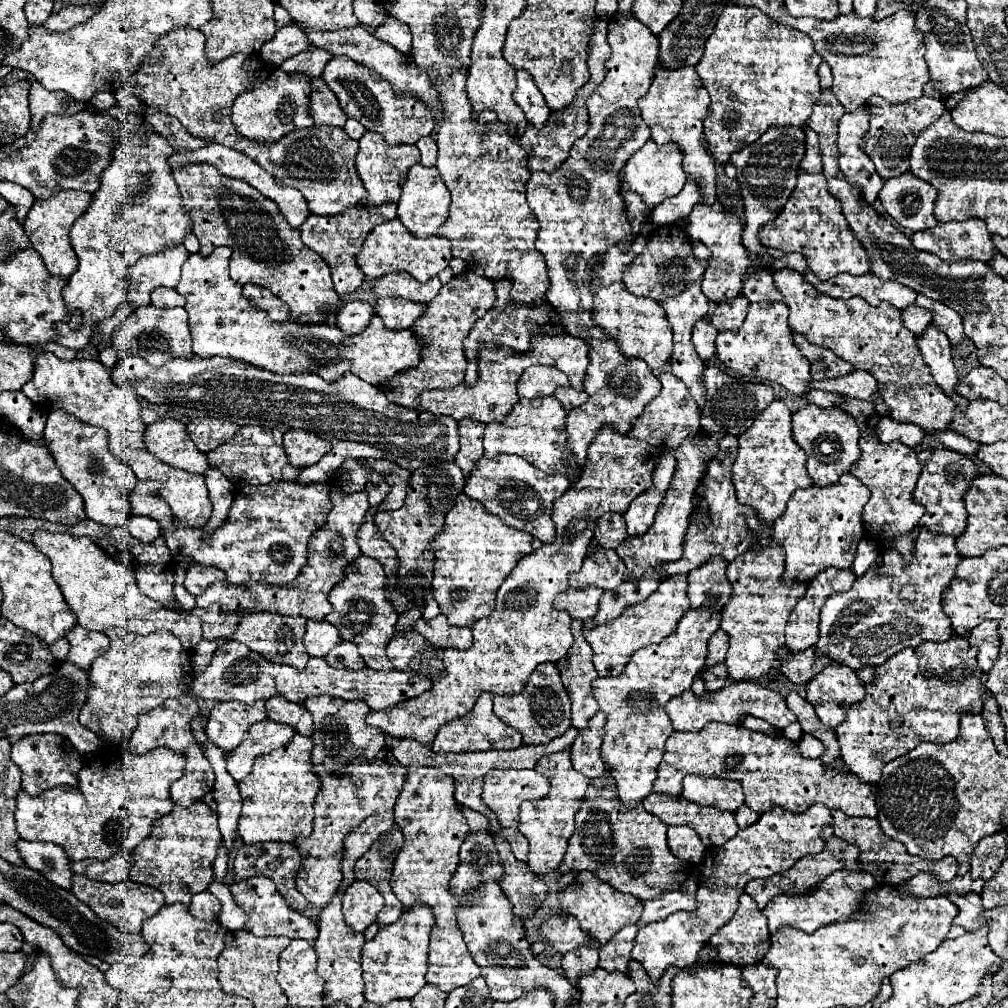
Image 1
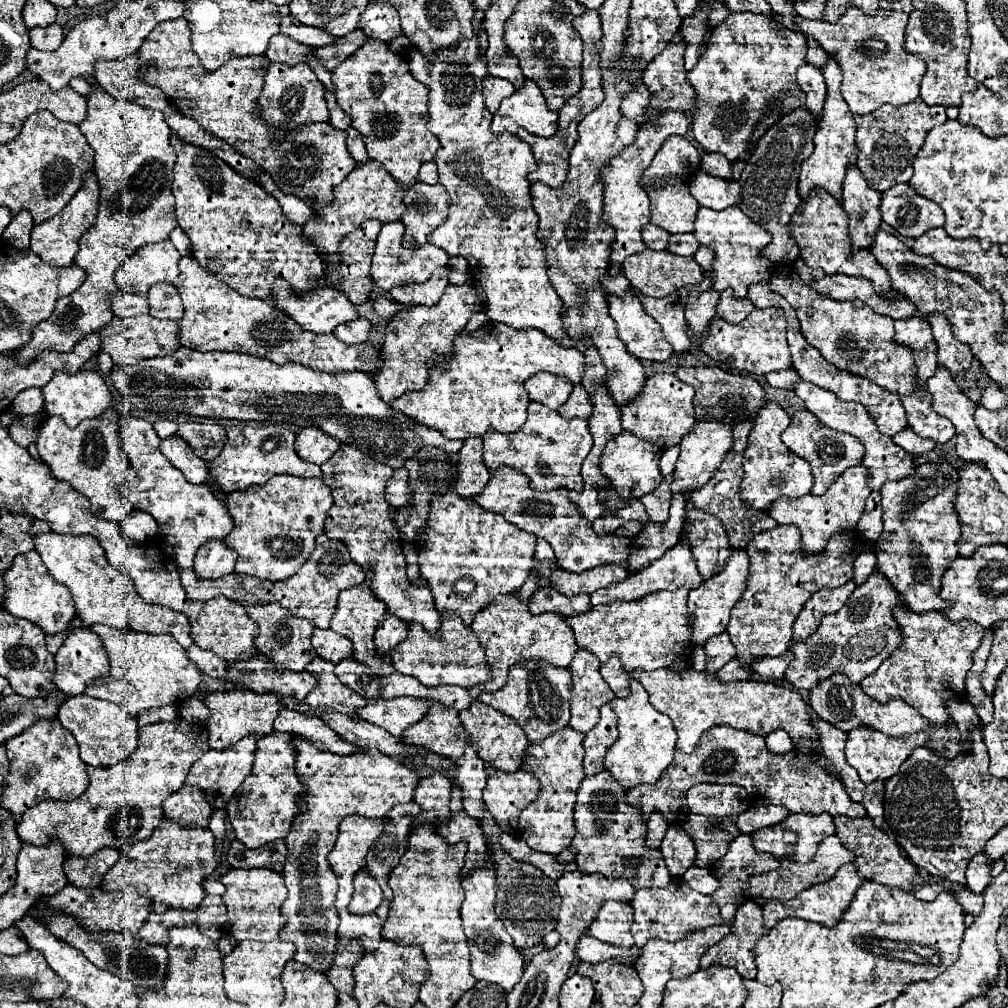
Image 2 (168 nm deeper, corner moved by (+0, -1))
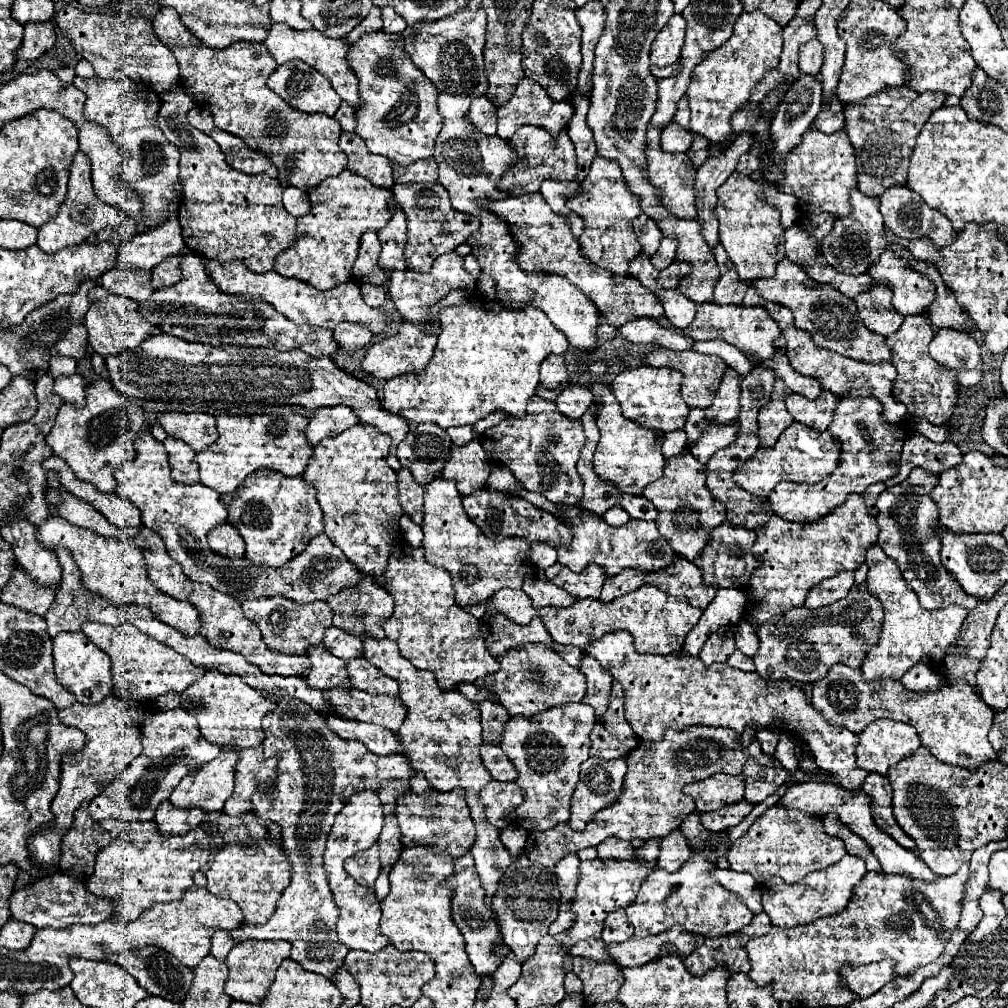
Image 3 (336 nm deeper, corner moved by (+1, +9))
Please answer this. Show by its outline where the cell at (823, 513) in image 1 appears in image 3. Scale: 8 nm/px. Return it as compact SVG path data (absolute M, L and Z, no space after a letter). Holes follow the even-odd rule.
M840 398L834 410L834 420L828 426L828 432L832 432L842 442L842 458L838 468L828 476L828 480L822 480L816 484L816 488L804 488L802 484L792 482L780 482L768 496L774 514L782 516L790 522L802 522L812 524L824 518L824 514L832 512L836 506L840 506L850 494L862 494L870 484L882 482L892 478L898 468L892 468L888 460L900 462L900 452L904 440L910 436L910 426L906 422L888 424L880 418L880 402L872 398ZM858 424L864 424L872 436L872 444L868 444L858 428ZM882 432L882 434L880 434ZM888 450L888 452L886 452Z

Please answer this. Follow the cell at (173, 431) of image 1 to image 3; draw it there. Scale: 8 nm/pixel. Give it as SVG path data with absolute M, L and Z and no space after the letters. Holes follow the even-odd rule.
M168 436L164 440L166 452L170 456L170 468L172 468L172 478L184 484L192 484L198 482L198 468L196 468L196 452L184 444L178 438Z

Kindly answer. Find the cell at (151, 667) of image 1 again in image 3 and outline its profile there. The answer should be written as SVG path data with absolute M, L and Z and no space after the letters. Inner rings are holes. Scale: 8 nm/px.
M100 622L84 624L82 632L102 648L112 660L112 674L114 674L114 694L120 698L132 698L138 702L154 700L164 692L184 692L190 684L194 684L206 670L194 666L188 658L178 654L174 648L158 642L152 636L142 634L134 624L118 624L108 626Z

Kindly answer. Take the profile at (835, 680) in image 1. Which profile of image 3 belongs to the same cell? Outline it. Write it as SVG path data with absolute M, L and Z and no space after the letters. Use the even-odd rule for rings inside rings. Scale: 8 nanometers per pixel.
M836 664L822 680L814 682L812 706L820 710L830 724L844 726L856 734L878 718L906 722L916 728L922 746L926 746L940 762L954 766L976 768L978 764L996 758L996 752L986 738L994 710L988 708L964 680L944 680L944 688L940 688L940 692L910 692L900 680L874 680L868 684L860 670Z

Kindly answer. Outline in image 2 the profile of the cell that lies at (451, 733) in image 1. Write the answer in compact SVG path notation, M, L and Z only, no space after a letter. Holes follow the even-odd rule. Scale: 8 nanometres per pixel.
M475 700L469 710L461 712L461 722L463 722L463 728L469 732L473 744L477 746L477 752L482 760L487 760L489 766L494 766L503 772L515 772L521 764L521 754L525 752L525 746L529 740L525 738L525 732L517 726L517 722L513 722L513 718L509 718L507 714L501 714L501 712L499 712L499 716L501 716L501 720L497 718L497 714L491 706Z

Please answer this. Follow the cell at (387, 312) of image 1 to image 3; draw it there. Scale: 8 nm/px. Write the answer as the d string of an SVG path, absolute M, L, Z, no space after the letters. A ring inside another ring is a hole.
M362 284L360 286L364 302L372 308L380 308L386 302L386 290L384 286L374 286L374 284Z

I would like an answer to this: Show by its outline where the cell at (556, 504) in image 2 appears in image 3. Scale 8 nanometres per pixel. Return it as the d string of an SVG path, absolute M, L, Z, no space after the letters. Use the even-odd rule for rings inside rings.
M556 504L558 512L562 512L562 524L570 528L572 542L566 546L558 546L558 562L568 566L572 572L582 572L586 564L596 562L606 568L606 576L618 574L622 568L640 568L646 572L654 572L672 564L674 550L670 548L668 540L660 536L654 522L648 520L630 520L628 524L614 528L604 524L604 520L580 506Z

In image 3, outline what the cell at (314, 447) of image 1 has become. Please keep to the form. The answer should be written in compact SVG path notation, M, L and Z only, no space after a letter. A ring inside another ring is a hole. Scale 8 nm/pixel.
M324 406L310 416L306 426L306 438L310 446L316 446L320 440L336 436L356 424L356 416L348 406Z

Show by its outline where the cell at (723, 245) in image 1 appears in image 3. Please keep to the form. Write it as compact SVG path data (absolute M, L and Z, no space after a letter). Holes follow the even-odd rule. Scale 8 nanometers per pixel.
M734 172L724 186L718 188L718 202L714 206L714 216L720 222L718 236L728 258L732 260L742 282L752 282L754 278L770 278L776 264L784 254L784 230L780 228L780 212L764 202L760 192L760 182Z

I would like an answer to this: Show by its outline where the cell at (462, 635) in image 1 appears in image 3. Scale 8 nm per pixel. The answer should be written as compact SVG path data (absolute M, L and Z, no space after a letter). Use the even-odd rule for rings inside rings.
M356 424L334 438L322 440L314 448L304 472L304 480L318 488L326 536L364 576L374 578L382 586L402 516L400 502L396 500L396 472L386 464L388 448L390 440L378 428Z

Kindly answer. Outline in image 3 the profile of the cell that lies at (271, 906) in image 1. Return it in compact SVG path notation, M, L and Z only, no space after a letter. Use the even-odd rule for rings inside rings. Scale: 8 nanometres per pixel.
M258 842L254 846L226 844L222 850L218 850L206 878L206 888L212 894L230 898L240 906L244 912L244 924L264 924L272 916L282 890L290 884L290 862L284 848L274 842Z

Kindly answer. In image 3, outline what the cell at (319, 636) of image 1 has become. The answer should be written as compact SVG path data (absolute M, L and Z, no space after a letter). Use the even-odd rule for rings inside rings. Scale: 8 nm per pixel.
M328 626L324 630L322 644L328 648L328 652L332 652L334 656L338 656L342 660L362 656L362 640L342 628L336 628L336 626Z

